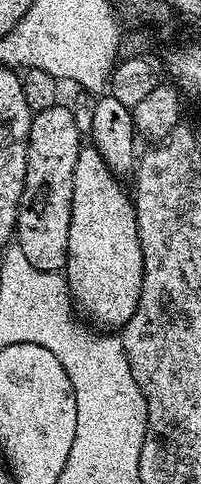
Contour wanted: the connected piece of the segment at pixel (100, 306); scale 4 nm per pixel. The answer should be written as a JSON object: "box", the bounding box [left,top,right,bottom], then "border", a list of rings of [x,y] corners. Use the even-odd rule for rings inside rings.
{"box":[63,145,143,328],"border":[[[82,145],[79,160],[75,160],[71,232],[67,232],[69,259],[63,273],[74,303],[80,309],[82,306],[101,328],[123,328],[135,316],[143,288],[143,248],[137,231],[137,208],[121,182],[107,168],[96,146]]]}

